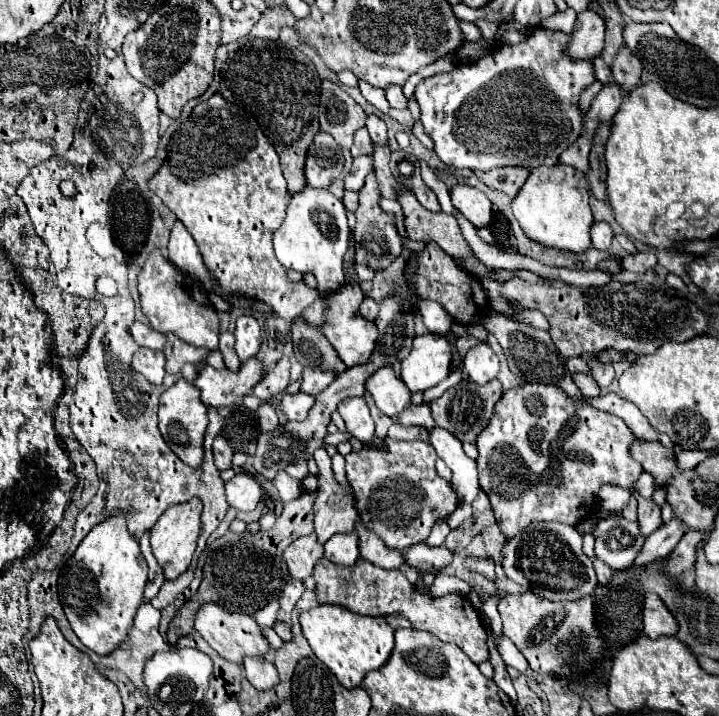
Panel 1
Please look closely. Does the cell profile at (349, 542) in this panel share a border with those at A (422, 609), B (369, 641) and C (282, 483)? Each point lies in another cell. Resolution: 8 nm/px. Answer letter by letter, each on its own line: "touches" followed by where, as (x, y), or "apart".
A: touches (339, 563)
B: apart
C: apart

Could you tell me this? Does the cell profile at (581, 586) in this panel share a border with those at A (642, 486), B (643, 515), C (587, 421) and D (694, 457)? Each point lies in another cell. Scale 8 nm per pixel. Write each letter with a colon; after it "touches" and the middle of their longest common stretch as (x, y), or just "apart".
A: apart
B: apart
C: touches (539, 521)
D: apart

